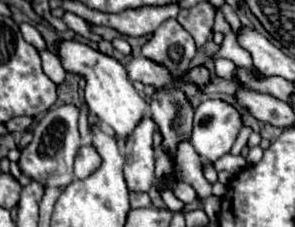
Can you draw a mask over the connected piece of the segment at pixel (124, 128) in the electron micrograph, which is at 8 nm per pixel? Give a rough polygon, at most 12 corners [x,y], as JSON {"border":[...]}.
{"border":[[76,39],[56,43],[68,73],[86,79],[88,109],[120,147],[148,115],[124,65]]}

